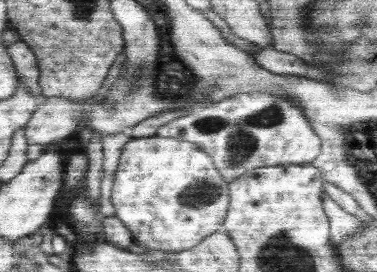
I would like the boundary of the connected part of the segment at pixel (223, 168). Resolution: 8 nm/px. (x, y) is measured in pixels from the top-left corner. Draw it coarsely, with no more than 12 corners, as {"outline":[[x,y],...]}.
{"outline":[[251,92],[156,136],[195,144],[226,183],[310,164],[321,146],[287,98]]}

